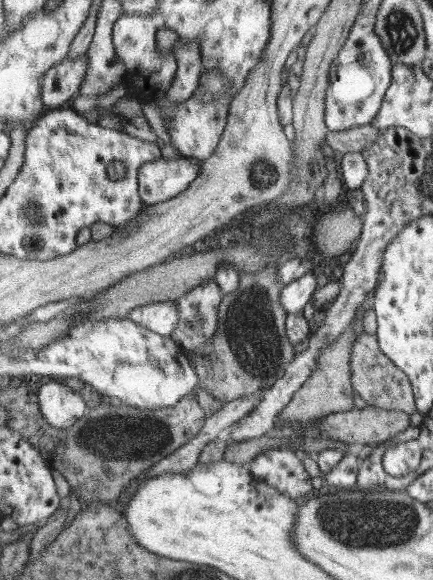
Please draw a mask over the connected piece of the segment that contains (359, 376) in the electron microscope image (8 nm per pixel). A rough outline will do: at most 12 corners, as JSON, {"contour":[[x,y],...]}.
{"contour":[[377,333],[352,349],[353,389],[366,403],[417,411],[408,375]]}

